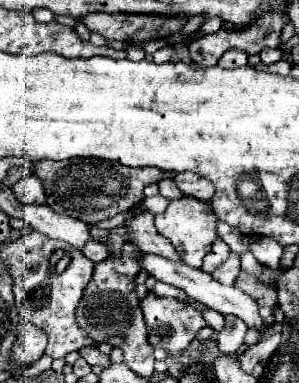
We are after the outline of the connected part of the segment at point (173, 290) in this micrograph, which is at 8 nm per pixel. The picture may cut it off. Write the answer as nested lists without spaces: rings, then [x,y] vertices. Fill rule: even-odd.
[[[157,281],[154,287],[151,290],[149,290],[149,292],[152,292],[158,296],[178,299],[186,304],[191,305],[192,307],[201,312],[208,309],[202,303],[184,294],[182,290],[164,282]]]

